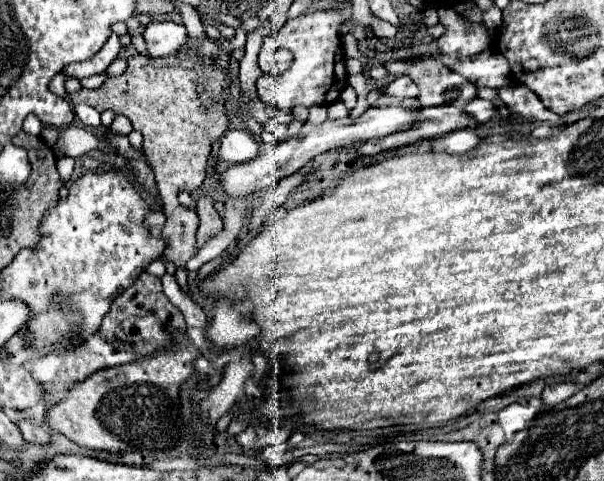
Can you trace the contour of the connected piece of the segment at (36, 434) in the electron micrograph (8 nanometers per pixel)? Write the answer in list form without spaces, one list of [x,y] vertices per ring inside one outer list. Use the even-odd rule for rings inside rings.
[[[22,421],[20,423],[20,431],[24,435],[24,439],[32,445],[40,443],[40,445],[50,445],[50,433],[44,431],[40,425],[32,423],[32,421]]]

